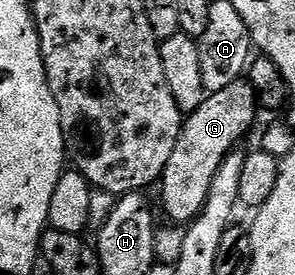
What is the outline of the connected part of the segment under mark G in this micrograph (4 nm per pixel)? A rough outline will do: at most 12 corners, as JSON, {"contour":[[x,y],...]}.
{"contour":[[241,78],[185,116],[160,180],[189,225],[260,104]]}

